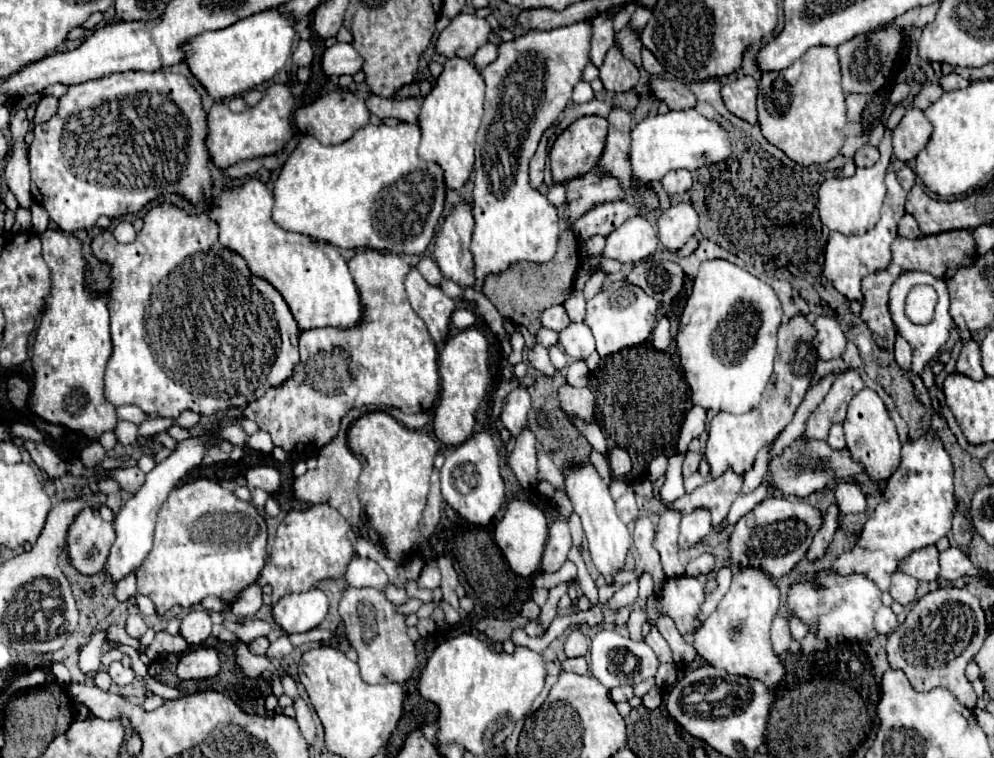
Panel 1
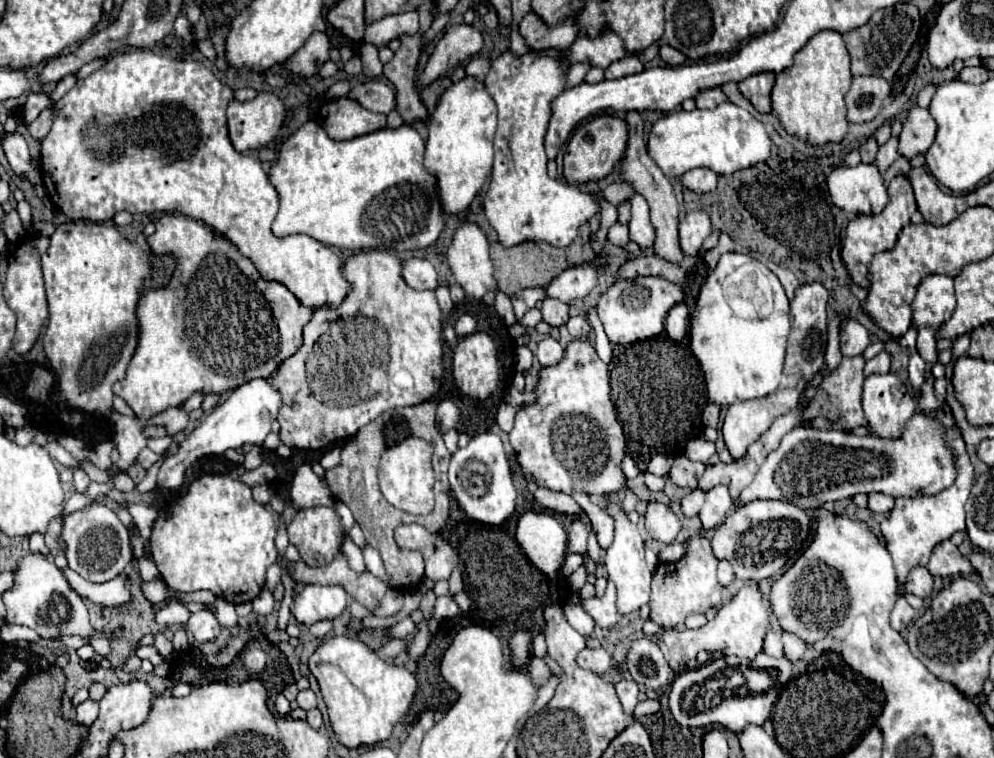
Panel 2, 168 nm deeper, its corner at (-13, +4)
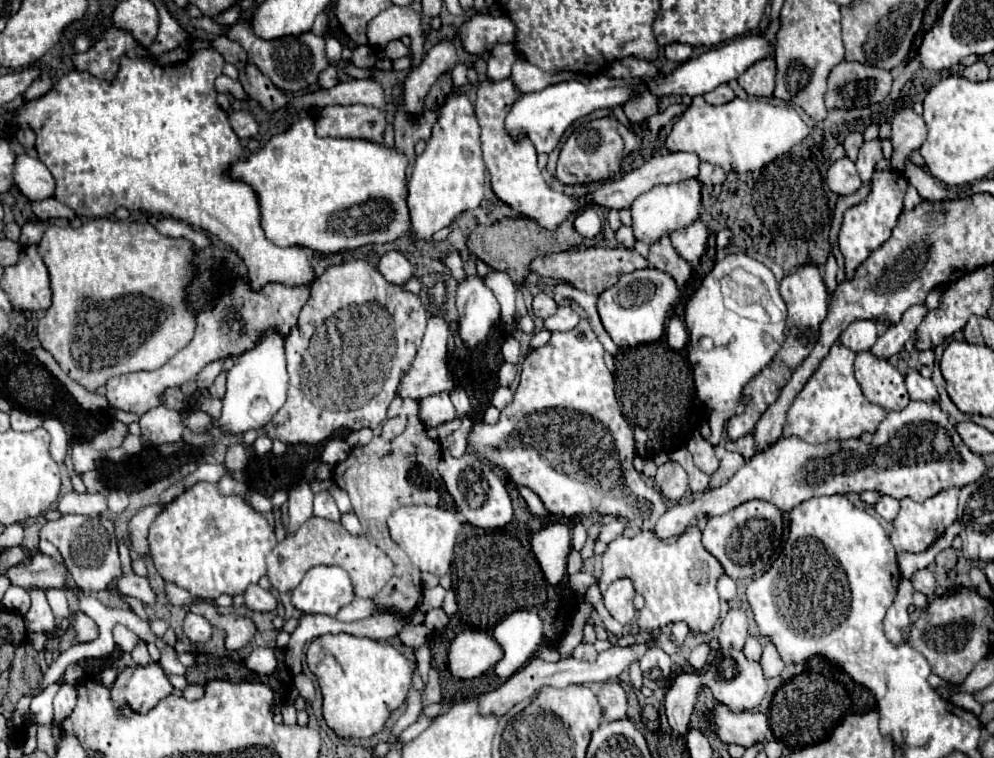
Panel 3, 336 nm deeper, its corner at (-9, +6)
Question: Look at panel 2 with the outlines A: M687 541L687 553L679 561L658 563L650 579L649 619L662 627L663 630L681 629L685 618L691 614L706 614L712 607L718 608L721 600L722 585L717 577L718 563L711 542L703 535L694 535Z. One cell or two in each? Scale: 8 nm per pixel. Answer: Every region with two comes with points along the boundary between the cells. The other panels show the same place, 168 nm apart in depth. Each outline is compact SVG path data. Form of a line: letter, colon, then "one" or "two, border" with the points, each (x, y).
A: one

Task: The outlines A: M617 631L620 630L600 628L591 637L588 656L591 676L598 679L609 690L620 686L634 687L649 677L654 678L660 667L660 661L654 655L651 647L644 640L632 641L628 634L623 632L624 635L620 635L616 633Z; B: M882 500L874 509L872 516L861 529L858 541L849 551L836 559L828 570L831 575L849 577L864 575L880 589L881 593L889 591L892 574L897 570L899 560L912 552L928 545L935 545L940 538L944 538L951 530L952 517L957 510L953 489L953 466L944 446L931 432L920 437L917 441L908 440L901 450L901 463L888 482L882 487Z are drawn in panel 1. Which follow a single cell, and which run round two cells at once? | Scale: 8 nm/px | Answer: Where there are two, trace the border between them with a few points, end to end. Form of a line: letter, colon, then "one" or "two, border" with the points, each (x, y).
A: one
B: one

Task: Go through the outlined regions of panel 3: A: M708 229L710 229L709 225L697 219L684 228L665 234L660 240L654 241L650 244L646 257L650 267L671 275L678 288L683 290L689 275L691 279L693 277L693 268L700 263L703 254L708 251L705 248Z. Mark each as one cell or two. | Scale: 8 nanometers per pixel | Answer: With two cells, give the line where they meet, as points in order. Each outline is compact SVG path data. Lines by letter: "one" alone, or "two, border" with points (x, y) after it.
A: two, border (670, 234), (672, 246), (693, 267)

